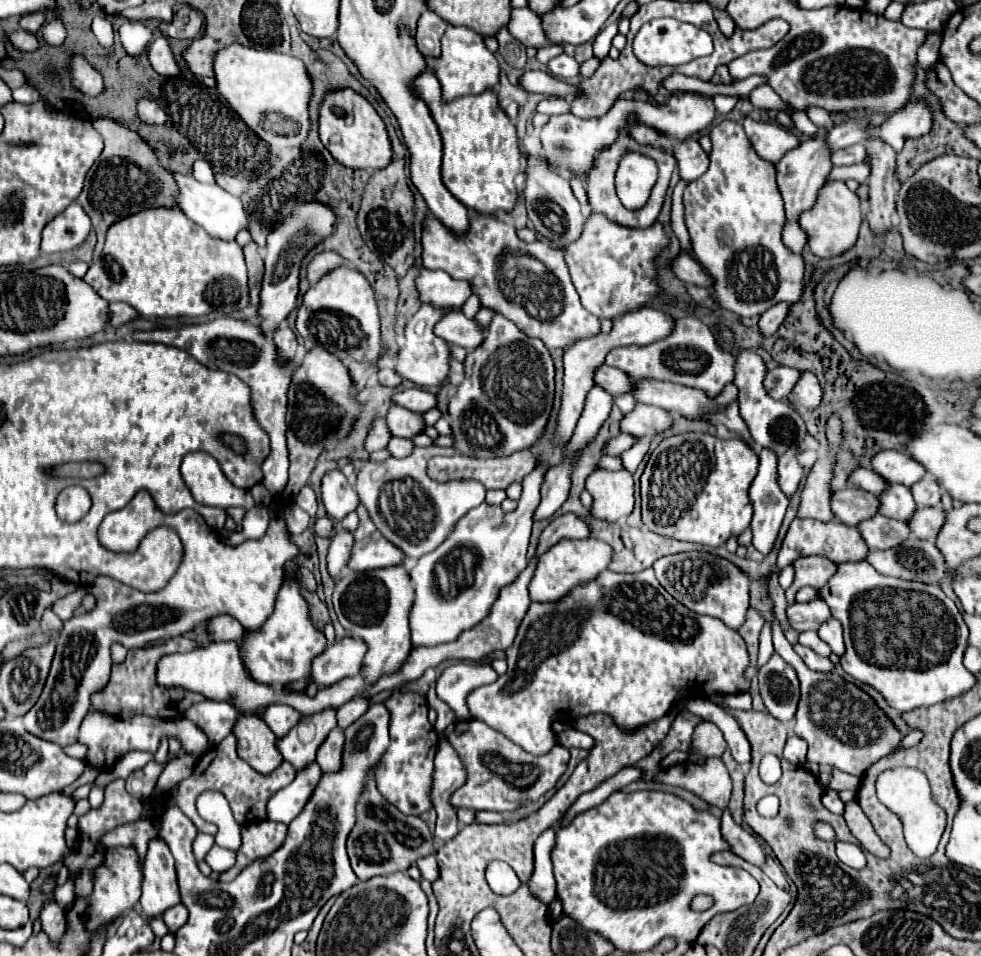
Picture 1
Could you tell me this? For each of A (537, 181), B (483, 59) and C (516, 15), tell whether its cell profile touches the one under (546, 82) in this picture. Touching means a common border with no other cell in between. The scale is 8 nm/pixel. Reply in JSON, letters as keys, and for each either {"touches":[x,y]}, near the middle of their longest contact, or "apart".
{"A":"apart","B":"apart","C":"apart"}

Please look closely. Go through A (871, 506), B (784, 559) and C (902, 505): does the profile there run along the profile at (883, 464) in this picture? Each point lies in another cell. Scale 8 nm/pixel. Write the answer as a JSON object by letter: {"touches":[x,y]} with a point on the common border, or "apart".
{"A":"apart","B":"apart","C":{"touches":[899,483]}}

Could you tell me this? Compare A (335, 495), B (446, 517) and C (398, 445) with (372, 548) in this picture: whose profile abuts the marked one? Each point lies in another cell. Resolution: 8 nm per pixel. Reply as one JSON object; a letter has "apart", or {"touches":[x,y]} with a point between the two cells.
{"A":"apart","B":{"touches":[390,541]},"C":"apart"}

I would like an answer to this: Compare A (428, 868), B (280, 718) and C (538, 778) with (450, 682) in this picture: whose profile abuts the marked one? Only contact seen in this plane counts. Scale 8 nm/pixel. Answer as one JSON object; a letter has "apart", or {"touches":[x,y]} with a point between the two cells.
{"A":"apart","B":"apart","C":{"touches":[457,723]}}

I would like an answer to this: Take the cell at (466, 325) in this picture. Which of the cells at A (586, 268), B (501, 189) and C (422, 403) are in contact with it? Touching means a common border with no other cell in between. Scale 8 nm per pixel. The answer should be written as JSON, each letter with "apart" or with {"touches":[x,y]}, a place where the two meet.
{"A":"apart","B":"apart","C":"apart"}

